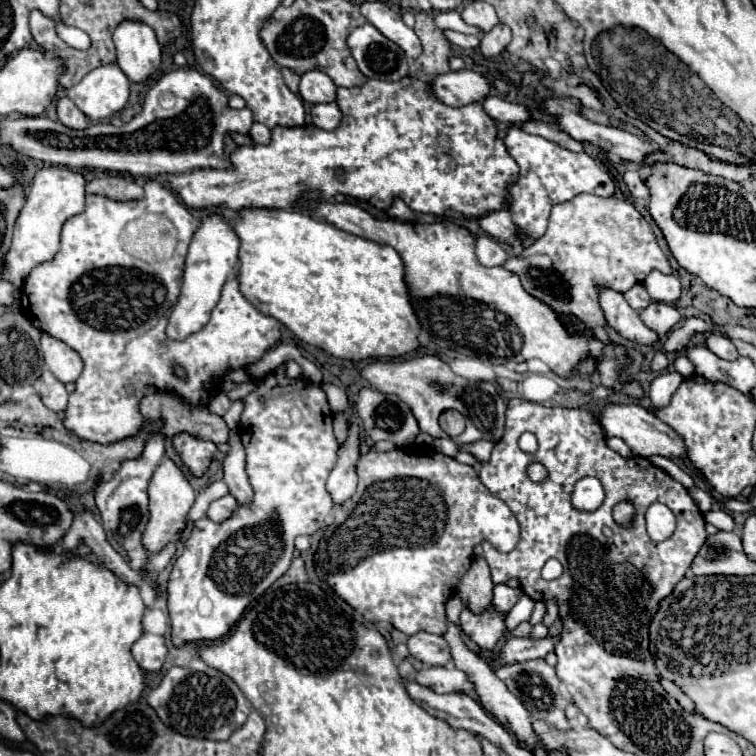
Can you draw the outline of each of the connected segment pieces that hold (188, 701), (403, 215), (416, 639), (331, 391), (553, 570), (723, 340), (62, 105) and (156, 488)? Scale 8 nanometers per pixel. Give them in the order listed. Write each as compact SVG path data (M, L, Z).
M203 663L201 669L191 667L191 673L189 667L169 669L159 687L149 693L147 701L157 711L159 719L173 731L187 737L213 741L227 741L233 729L243 725L247 721L247 715L251 713L251 703L235 685L235 681Z
M397 197L397 199L393 199L393 203L391 203L391 217L393 217L393 219L409 221L409 219L413 219L413 211Z
M415 633L407 641L411 657L419 659L423 665L447 665L451 661L449 645L441 635L431 635L431 633Z
M323 383L321 387L327 393L327 401L329 401L333 413L343 413L349 407L349 399L347 399L347 393L343 389L339 389L335 385L327 385L327 383Z
M555 558L549 559L542 568L542 575L545 580L557 579L562 575L562 573L563 573L563 566Z
M711 333L711 335L707 337L707 347L709 347L717 357L721 357L721 359L733 361L733 359L739 357L733 341L731 341L729 337L721 335L721 333Z
M61 97L57 101L57 115L59 115L59 121L69 129L87 129L89 127L89 119L67 97Z
M163 459L149 483L149 525L147 531L143 535L143 545L149 553L159 553L169 541L177 541L179 537L179 529L183 527L183 521L189 513L189 509L195 503L195 489L191 487L189 479L185 477L183 469L179 465L175 465L173 459Z

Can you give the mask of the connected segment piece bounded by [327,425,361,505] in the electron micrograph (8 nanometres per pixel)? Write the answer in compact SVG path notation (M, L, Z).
M357 425L349 427L349 437L343 447L339 447L339 459L335 469L329 475L327 491L335 505L351 499L357 487L357 461L359 461L359 445L361 445L361 431Z

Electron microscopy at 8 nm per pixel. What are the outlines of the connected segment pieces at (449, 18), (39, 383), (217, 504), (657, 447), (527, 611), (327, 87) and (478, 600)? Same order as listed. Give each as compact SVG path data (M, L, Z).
M445 11L445 13L439 13L439 15L435 15L435 23L437 23L437 27L441 27L441 29L451 29L451 31L467 33L467 35L477 35L477 37L483 35L483 31L479 31L477 27L467 25L467 23L461 19L459 11Z
M49 369L43 371L43 375L33 383L35 391L39 393L41 401L45 407L49 407L51 411L59 413L67 407L67 391L65 385L53 377L53 373Z
M227 493L225 497L215 499L215 501L209 505L209 509L207 509L207 517L213 519L213 521L217 521L217 523L221 523L221 521L225 521L229 515L233 515L235 507L237 507L235 497Z
M607 403L601 413L597 415L599 425L603 427L607 437L621 437L633 455L637 457L651 457L651 455L663 455L663 457L685 457L685 445L683 439L667 427L661 419L657 419L651 411L639 407L639 405L619 405L619 403Z
M523 594L517 604L509 612L505 619L506 627L511 631L518 627L518 623L523 622L523 618L530 618L535 606L535 601L529 596Z
M319 69L307 71L301 75L299 93L307 103L329 103L335 101L335 83Z
M475 557L471 569L463 575L456 587L456 593L463 604L475 613L485 611L493 601L493 581L487 561L483 557Z

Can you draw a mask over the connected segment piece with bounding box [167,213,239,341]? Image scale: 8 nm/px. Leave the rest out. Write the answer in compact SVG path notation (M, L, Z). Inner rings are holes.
M217 213L209 215L201 223L199 231L195 233L195 237L189 245L189 255L187 255L187 263L185 263L185 275L183 275L183 287L181 287L179 301L175 303L175 307L171 309L171 315L169 315L167 337L171 341L183 341L207 325L211 311L221 297L221 289L223 289L225 281L235 271L237 249L239 249L239 237L231 229L231 225L227 225Z

